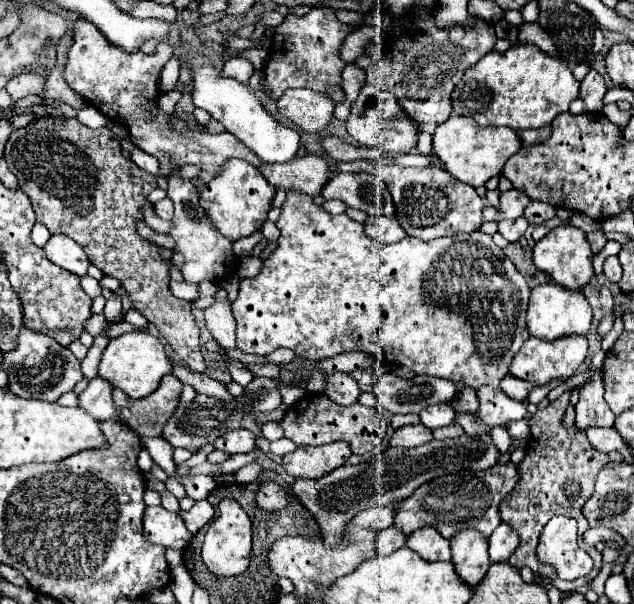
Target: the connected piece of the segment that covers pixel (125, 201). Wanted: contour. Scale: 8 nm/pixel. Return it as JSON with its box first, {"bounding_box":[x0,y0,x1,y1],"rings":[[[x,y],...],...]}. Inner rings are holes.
{"bounding_box":[4,115,206,373],"rings":[[[46,115],[16,129],[6,143],[4,159],[18,177],[20,189],[30,197],[36,221],[46,225],[52,235],[62,233],[80,243],[104,275],[122,283],[132,307],[158,327],[188,367],[204,373],[206,363],[198,345],[198,327],[190,313],[190,303],[170,293],[168,263],[160,257],[154,243],[144,241],[136,233],[136,221],[142,219],[140,207],[156,187],[156,177],[142,171],[134,161],[124,159],[120,143],[106,127],[90,129],[78,119],[66,117]]]}

